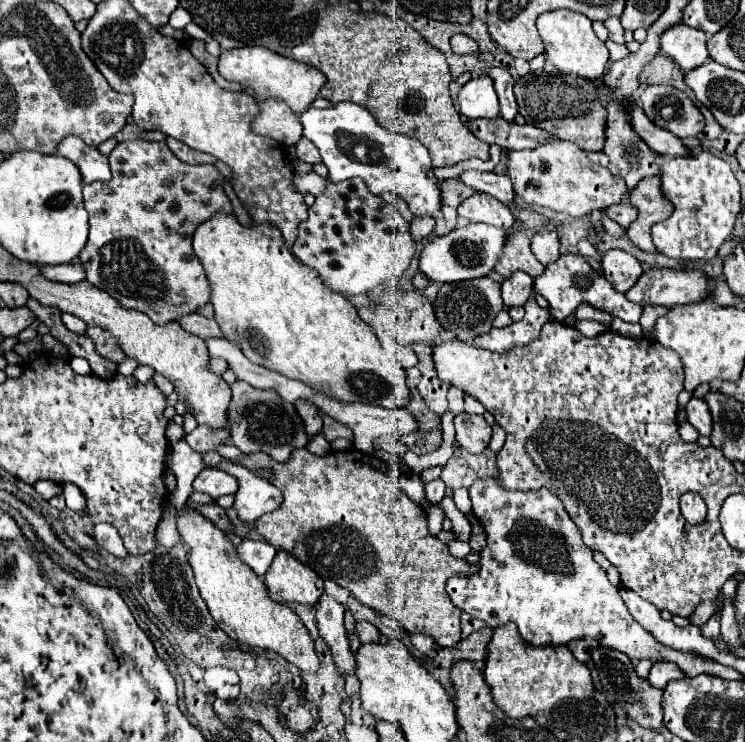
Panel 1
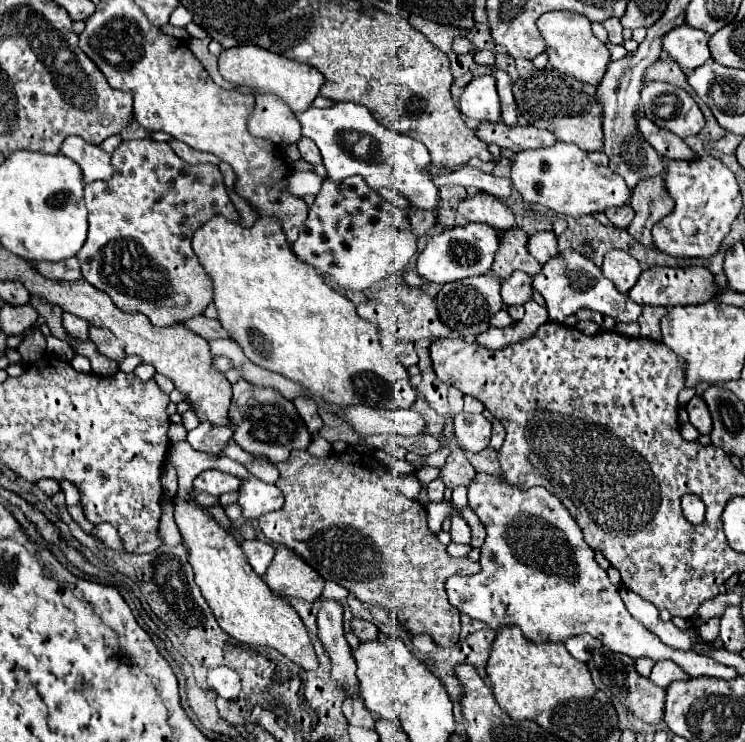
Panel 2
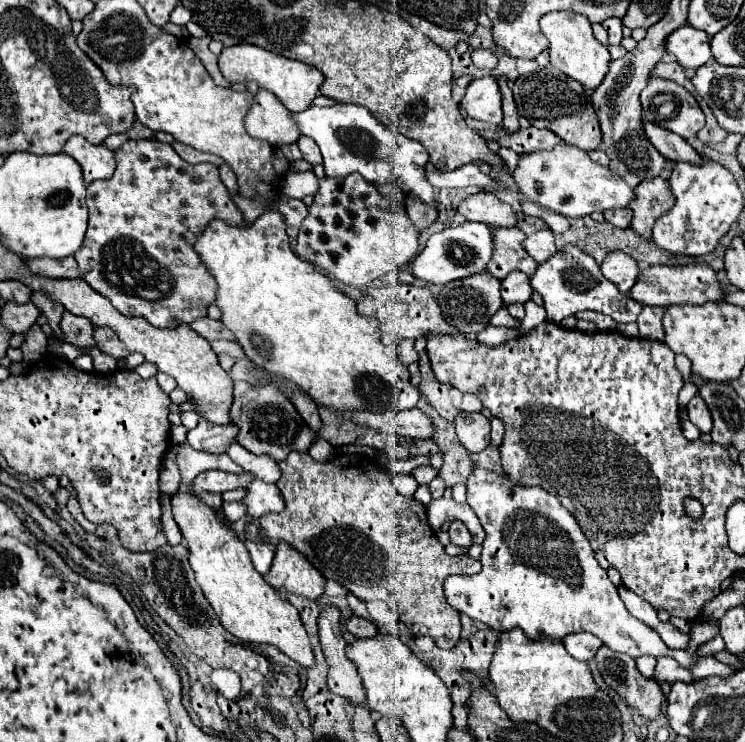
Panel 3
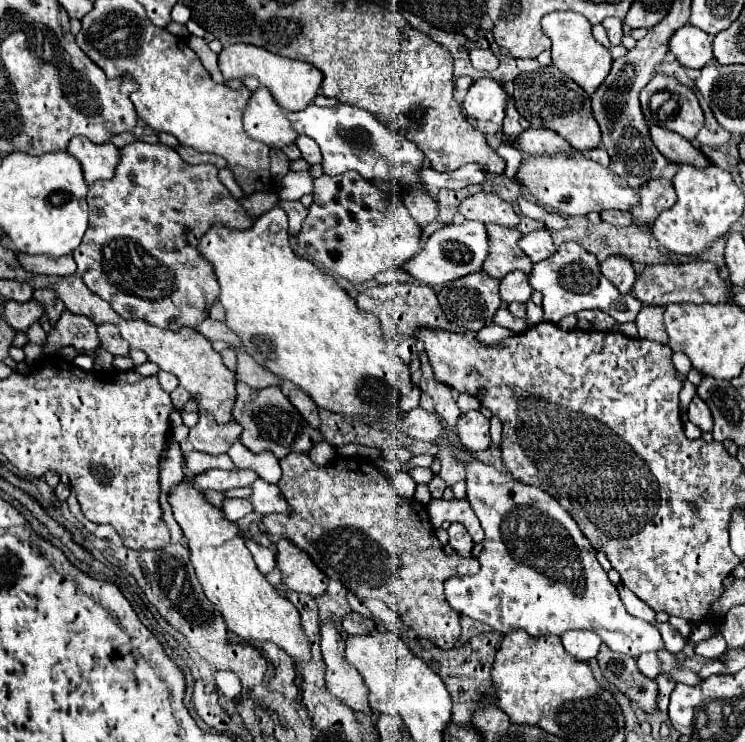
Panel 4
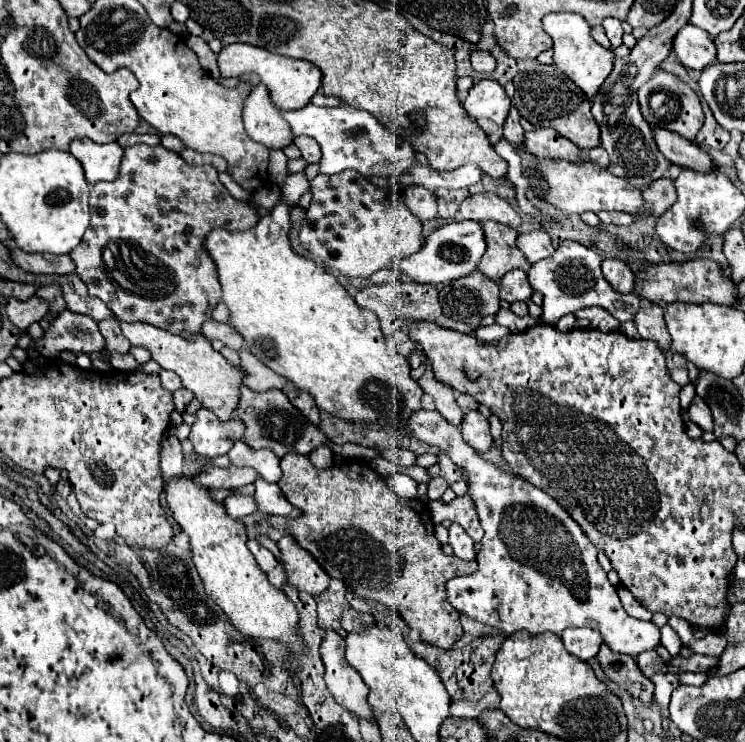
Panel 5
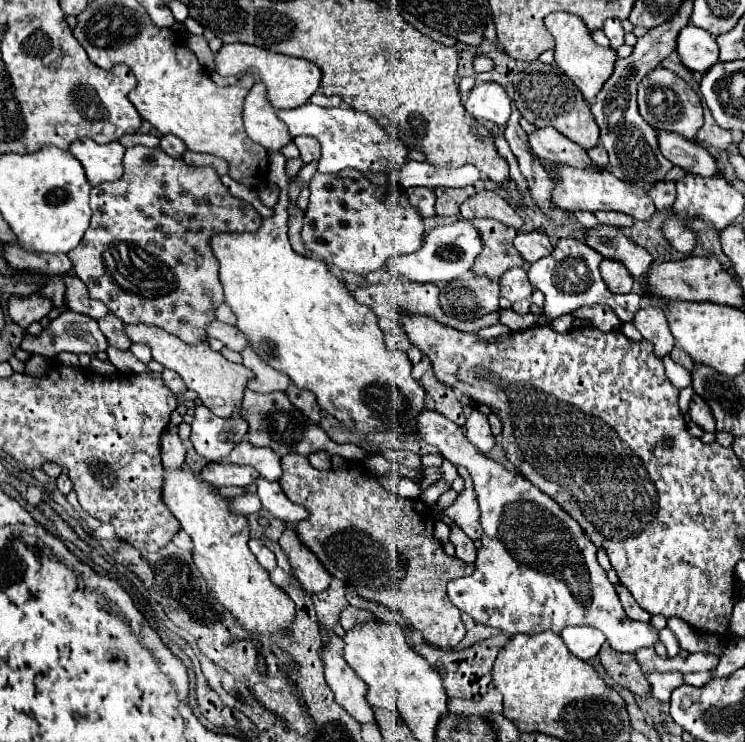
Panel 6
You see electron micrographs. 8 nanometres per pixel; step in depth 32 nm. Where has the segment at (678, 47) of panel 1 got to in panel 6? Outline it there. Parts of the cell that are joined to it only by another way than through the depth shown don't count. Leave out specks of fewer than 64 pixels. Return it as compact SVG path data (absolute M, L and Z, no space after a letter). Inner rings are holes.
M688 24L676 38L676 54L688 70L706 72L712 64L718 62L718 44L702 28Z

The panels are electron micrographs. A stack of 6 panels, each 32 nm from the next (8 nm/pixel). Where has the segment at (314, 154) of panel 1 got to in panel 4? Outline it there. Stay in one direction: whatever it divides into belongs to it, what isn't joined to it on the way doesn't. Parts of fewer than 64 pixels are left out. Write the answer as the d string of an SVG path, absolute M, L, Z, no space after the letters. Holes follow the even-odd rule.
M298 136L298 138L296 138L296 146L300 148L302 158L304 158L308 164L320 164L322 154L320 154L318 144L316 144L312 138L308 138L308 136Z

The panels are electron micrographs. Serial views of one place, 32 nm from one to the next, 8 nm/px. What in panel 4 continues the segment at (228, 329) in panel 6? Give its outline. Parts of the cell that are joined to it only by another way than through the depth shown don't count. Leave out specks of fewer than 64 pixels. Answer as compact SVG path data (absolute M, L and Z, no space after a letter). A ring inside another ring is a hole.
M206 318L206 320L202 320L200 324L196 324L196 330L198 330L204 338L208 338L210 342L214 342L214 340L224 340L224 342L240 348L240 338L238 338L224 322L216 322L216 320L212 320L212 318Z

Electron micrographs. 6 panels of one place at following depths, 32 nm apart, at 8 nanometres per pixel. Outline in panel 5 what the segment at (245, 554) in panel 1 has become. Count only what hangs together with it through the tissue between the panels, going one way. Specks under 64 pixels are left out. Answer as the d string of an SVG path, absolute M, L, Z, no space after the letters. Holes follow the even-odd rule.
M248 540L248 550L254 554L258 566L260 566L266 574L278 566L278 560L274 558L274 554L272 554L268 548L260 546L256 540Z

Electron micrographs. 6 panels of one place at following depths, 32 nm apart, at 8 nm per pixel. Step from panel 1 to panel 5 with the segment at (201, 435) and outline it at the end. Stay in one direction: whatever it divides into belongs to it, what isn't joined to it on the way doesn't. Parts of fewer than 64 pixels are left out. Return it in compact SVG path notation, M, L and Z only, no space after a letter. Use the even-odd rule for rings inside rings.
M200 408L196 412L198 420L192 426L190 442L198 454L204 456L222 456L226 454L236 440L244 436L244 424L236 418L220 422L212 412Z

